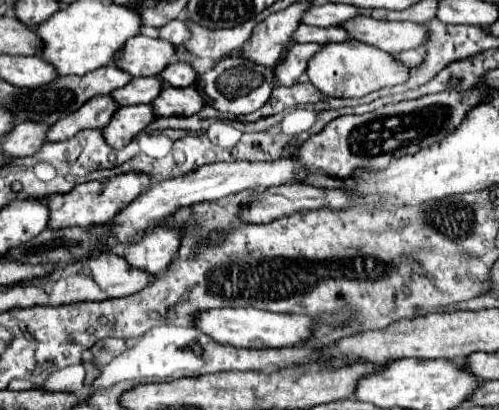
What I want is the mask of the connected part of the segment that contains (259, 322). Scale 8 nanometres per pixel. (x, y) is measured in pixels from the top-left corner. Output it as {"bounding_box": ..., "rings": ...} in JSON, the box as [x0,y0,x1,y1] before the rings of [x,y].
{"bounding_box":[194,308,312,348],"rings":[[[214,308],[194,314],[194,326],[202,330],[208,338],[224,346],[236,348],[280,348],[292,346],[306,340],[312,332],[312,320],[296,314],[272,314],[258,308]]]}

